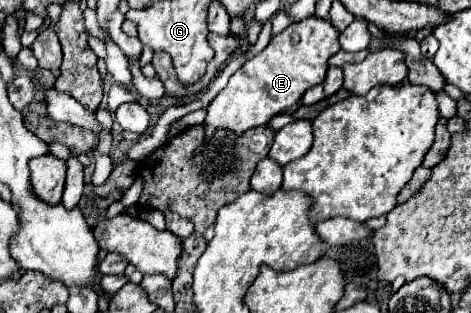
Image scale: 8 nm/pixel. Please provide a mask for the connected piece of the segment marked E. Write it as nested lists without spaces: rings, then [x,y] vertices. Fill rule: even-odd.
[[[310,16],[290,24],[284,32],[276,34],[260,54],[248,60],[242,72],[236,72],[228,86],[210,102],[208,116],[204,120],[206,136],[210,138],[216,128],[226,128],[240,134],[248,128],[266,126],[272,116],[298,104],[308,88],[324,80],[328,68],[326,62],[338,50],[338,30],[330,20]]]

